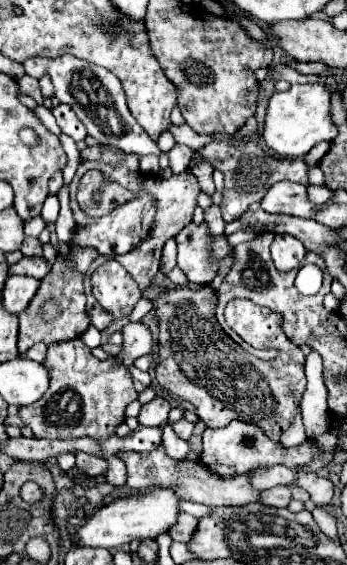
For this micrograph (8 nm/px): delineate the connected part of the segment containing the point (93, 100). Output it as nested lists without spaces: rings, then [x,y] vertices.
[[[77,56],[29,58],[23,62],[23,66],[25,66],[25,72],[37,80],[41,76],[49,76],[55,86],[57,100],[63,104],[69,104],[75,110],[77,118],[87,126],[89,136],[93,136],[101,144],[109,144],[127,154],[137,154],[137,156],[147,156],[147,154],[159,156],[161,154],[159,146],[145,134],[145,130],[141,130],[137,120],[131,116],[121,82],[109,70],[97,64],[85,62]]]

